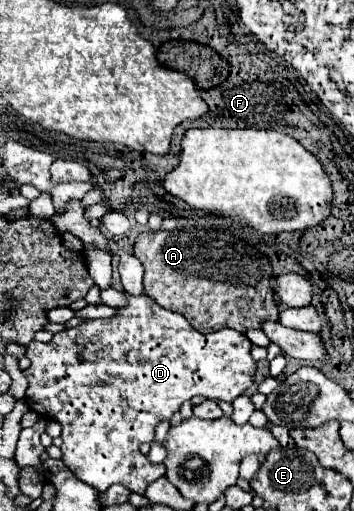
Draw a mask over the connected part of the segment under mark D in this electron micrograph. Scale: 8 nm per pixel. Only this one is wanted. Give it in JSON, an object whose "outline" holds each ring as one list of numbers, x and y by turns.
{"outline":[[128,295,128,305,122,307,122,309,118,309,118,315,116,315,116,317,112,317,112,319,90,319,90,321,82,323,80,327,64,329,62,333,56,333,50,343,32,343,32,345,26,347,26,357,32,361,32,365,30,365,30,369,24,371,24,375,26,375,28,383,30,383,24,401,26,401,28,407,30,407,34,413,38,413,40,417,54,419,54,421,58,421,58,423,62,425,62,439,64,439,64,445,60,447,62,453,64,453,62,461,64,461,66,467,72,469,72,473,74,473,80,481,96,487,100,493,104,493,110,485,120,483,120,485,124,485,128,491,144,495,144,493,146,493,146,487,148,487,152,481,156,481,158,477,166,475,166,473,164,473,164,465,156,465,156,463,152,463,146,455,140,455,140,445,152,441,152,439,154,439,154,429,156,429,156,425,158,425,162,419,172,419,172,415,174,415,176,411,180,411,180,405,182,405,184,401,192,399,194,395,204,395,206,399,212,399,212,401,228,401,228,403,232,403,238,395,242,395,242,393,252,385,252,375,254,375,254,371,256,371,256,361,254,361,252,355,250,355,250,347,252,347,252,345,250,345,248,337,242,335,242,333,236,333,236,331,232,331,232,329,220,329,220,331,202,335,202,333,198,333,196,329,192,329,192,325,190,325,180,313,174,313,174,311,168,311,168,309,160,307,156,301,152,301,152,299,146,297,146,295,138,295,138,297]]}

